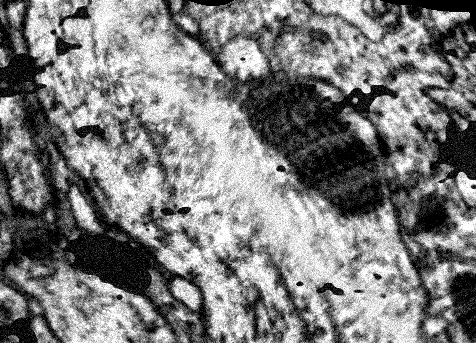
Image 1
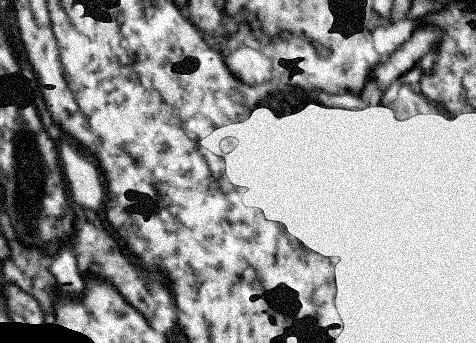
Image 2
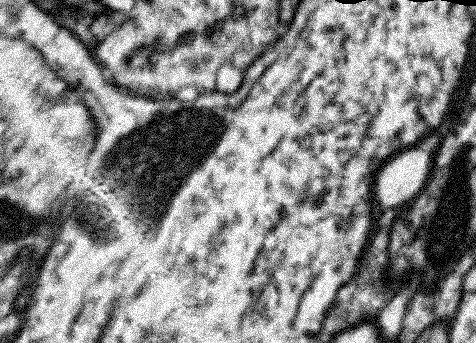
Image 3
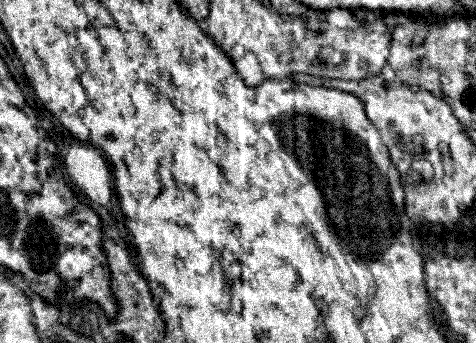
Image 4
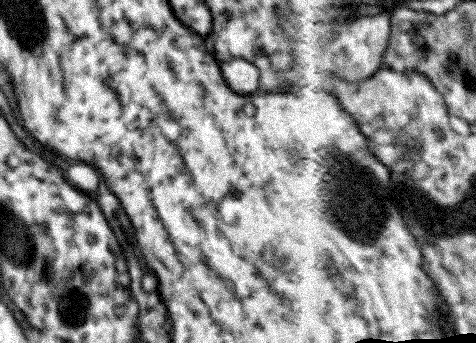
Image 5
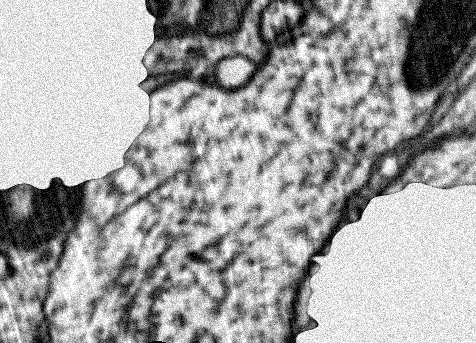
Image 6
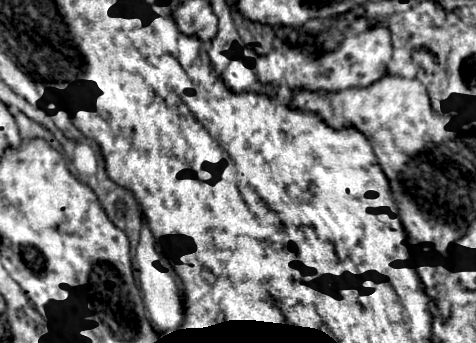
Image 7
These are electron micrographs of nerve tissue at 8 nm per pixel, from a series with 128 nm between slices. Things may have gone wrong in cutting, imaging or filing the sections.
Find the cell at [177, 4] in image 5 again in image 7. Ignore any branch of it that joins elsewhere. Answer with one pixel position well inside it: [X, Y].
[196, 17]

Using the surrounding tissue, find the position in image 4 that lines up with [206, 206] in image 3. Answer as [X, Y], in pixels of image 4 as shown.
[279, 209]

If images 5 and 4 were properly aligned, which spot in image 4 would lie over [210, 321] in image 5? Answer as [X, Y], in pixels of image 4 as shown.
[210, 312]

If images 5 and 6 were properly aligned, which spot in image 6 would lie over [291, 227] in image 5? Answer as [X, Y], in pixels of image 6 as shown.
[175, 230]

